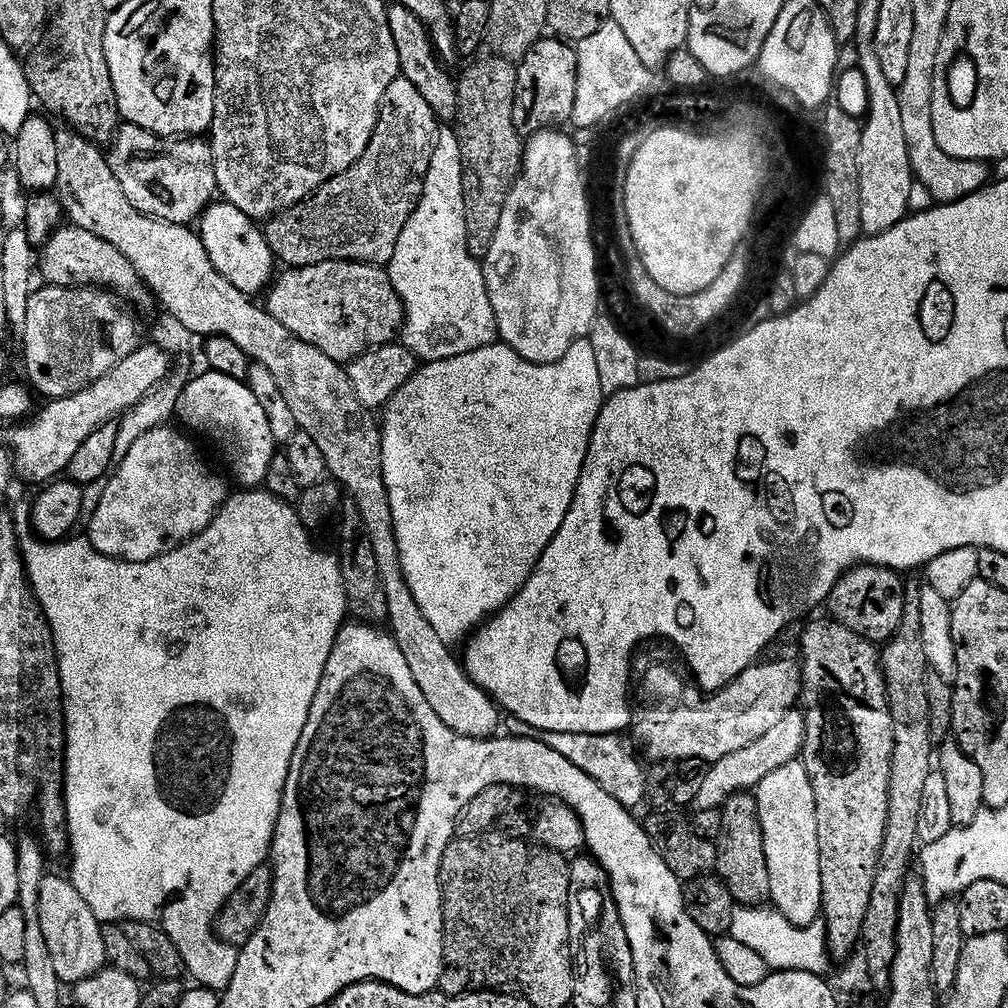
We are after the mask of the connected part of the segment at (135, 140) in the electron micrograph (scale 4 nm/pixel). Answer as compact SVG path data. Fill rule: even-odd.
M124 122L107 157L114 178L118 178L118 186L122 186L122 194L126 194L132 205L147 216L188 226L199 221L209 204L217 199L214 154L207 139L155 136Z

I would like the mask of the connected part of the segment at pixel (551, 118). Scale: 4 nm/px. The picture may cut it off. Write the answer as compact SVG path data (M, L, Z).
M554 36L543 37L521 57L516 72L514 128L522 138L531 138L571 119L577 97L577 68L575 47Z

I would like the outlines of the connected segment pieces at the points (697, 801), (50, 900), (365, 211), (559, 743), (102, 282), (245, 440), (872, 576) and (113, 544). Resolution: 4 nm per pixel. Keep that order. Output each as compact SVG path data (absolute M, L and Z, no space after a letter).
M800 710L788 712L786 718L782 718L782 722L777 722L769 732L762 734L758 742L750 742L750 746L742 746L742 750L734 750L715 761L709 767L706 782L702 782L698 790L698 798L694 798L691 807L696 812L723 809L724 803L730 797L751 793L762 782L762 778L774 774L774 770L780 770L782 766L786 766L803 753L805 738L804 712Z
M55 874L45 876L40 891L38 912L42 914L42 934L46 934L46 942L50 946L50 954L54 957L54 970L58 970L58 978L68 986L90 978L104 971L108 964L106 942L102 942L102 921L96 917L94 910L78 894L71 879Z
M398 79L386 90L370 146L342 174L330 178L315 194L279 212L263 225L264 237L277 261L288 268L305 268L331 260L387 266L398 237L424 193L430 158L442 124L414 82Z
M509 719L506 724L507 735L521 736L527 740L540 740L542 746L550 746L562 758L567 758L571 764L578 766L582 774L590 774L606 794L610 794L622 807L636 810L639 804L645 803L646 778L648 777L645 765L640 765L638 757L632 753L632 748L624 744L624 736L613 734L558 734L557 732L543 732L534 726L526 726L526 722Z
M62 226L52 233L39 253L38 272L42 280L44 276L43 283L53 288L103 288L129 305L150 300L144 279L118 246L110 246L98 234L75 226Z
M211 370L205 373L205 376L197 375L188 381L178 398L176 416L185 424L185 429L193 428L204 436L213 436L216 440L232 436L232 449L228 452L232 472L240 486L255 489L263 485L266 470L270 470L270 462L278 455L276 439L270 434L270 422L245 381Z
M857 564L851 568L845 576L834 586L834 590L829 594L826 601L826 608L829 608L831 619L837 620L842 626L854 630L864 640L871 644L883 646L892 639L892 636L902 626L904 617L904 601L906 599L906 583L899 571L894 568L879 568L876 564Z
M172 426L150 429L132 447L122 464L114 468L107 477L108 485L94 511L91 521L86 524L86 538L103 556L124 560L128 564L150 562L159 556L193 540L202 530L214 522L222 505L228 501L230 489L220 476L208 472L208 464L200 457L200 452L183 436L183 431L175 432Z

